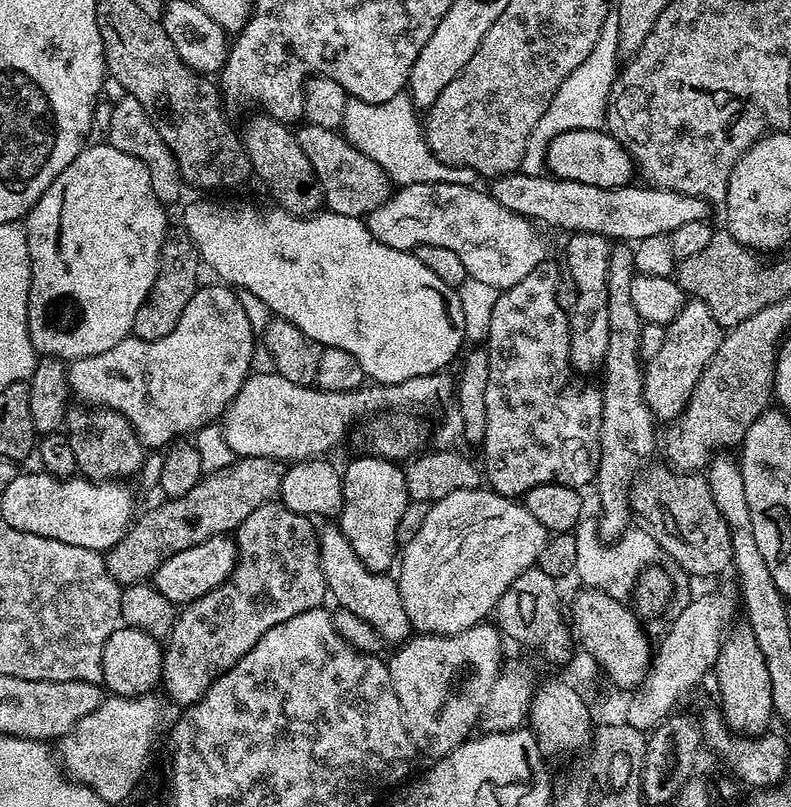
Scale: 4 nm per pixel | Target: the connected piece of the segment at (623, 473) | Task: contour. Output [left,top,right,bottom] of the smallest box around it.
[594,242,658,542]

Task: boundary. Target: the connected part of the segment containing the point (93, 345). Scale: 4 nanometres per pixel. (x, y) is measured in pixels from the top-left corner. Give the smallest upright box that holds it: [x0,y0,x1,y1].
[22,142,170,362]

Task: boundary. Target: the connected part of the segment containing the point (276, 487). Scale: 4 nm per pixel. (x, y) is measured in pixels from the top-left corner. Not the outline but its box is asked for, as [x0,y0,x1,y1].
[103,456,284,586]

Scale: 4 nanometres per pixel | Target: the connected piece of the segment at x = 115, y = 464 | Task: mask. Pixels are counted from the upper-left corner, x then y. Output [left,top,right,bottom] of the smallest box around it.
[66,406,146,481]

